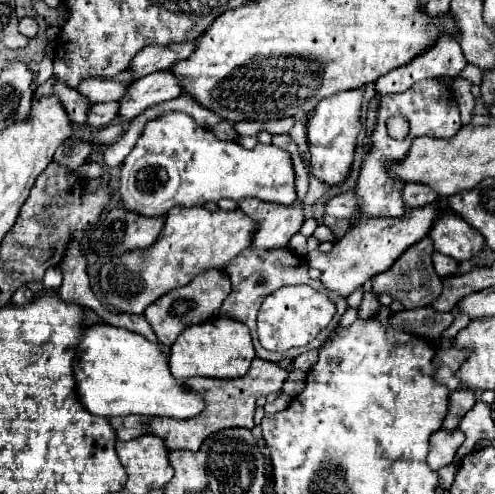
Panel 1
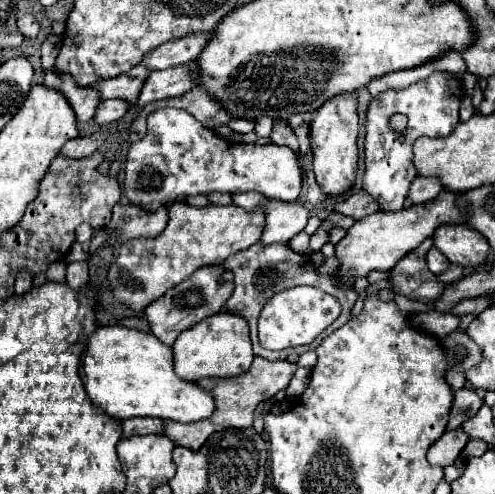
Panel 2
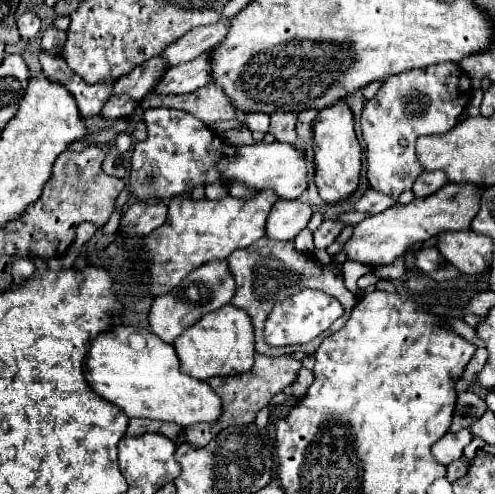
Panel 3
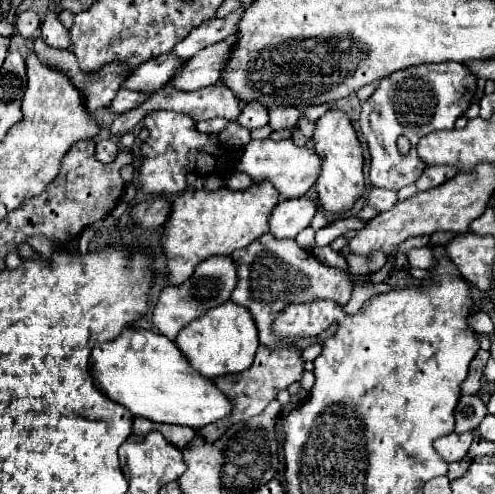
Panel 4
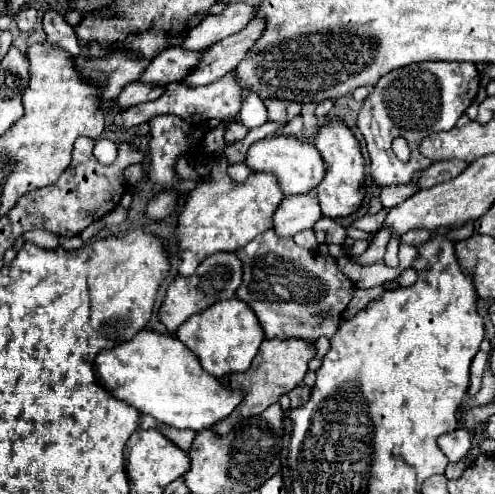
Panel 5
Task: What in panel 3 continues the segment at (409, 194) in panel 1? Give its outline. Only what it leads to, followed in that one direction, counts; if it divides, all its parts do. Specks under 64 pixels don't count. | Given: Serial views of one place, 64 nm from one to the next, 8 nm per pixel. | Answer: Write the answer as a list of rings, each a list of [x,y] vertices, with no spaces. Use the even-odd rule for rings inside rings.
[[[422,172],[422,176],[414,182],[412,192],[416,198],[426,198],[426,196],[438,192],[444,184],[446,184],[446,180],[444,180],[442,172]]]

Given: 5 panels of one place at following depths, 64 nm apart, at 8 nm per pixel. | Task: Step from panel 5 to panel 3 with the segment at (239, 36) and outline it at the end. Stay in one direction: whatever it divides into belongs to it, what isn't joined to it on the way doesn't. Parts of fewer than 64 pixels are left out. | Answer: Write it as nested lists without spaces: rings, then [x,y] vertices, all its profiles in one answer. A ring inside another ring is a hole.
[[[208,52],[204,56],[198,56],[198,60],[192,60],[188,64],[172,66],[166,70],[166,74],[160,78],[160,82],[148,92],[148,94],[188,94],[196,88],[202,88],[210,82],[208,72]]]

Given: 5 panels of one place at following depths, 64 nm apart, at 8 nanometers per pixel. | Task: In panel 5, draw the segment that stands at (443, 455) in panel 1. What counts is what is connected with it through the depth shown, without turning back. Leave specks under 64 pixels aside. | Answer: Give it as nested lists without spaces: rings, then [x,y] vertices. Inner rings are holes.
[[[458,428],[458,430],[450,432],[450,434],[442,434],[438,438],[438,448],[446,454],[446,458],[450,462],[462,460],[468,454],[470,446],[472,446],[472,434],[468,430],[464,430],[464,428]]]

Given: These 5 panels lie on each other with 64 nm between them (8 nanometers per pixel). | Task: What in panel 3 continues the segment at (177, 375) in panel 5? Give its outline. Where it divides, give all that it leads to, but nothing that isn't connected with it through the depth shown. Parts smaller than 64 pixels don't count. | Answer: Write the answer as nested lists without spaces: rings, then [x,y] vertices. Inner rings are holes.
[[[114,326],[112,330],[100,332],[88,350],[86,356],[86,382],[92,392],[96,392],[102,400],[114,404],[128,418],[150,418],[150,420],[166,420],[180,426],[192,426],[198,422],[214,422],[222,412],[220,398],[206,382],[184,376],[178,370],[178,356],[174,346],[164,344],[156,334],[136,326]]]

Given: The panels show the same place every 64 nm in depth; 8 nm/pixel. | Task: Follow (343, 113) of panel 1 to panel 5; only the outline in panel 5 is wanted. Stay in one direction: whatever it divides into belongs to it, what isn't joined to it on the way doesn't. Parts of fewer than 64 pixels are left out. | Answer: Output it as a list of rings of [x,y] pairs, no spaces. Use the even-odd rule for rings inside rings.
[[[332,118],[324,126],[320,126],[318,136],[314,138],[314,146],[322,154],[324,166],[326,166],[326,174],[316,188],[322,214],[330,216],[330,218],[350,216],[360,206],[364,192],[366,192],[366,188],[364,188],[364,180],[366,180],[364,156],[360,152],[360,144],[358,144],[356,136],[352,134],[352,130],[348,128],[348,124],[342,118]]]

